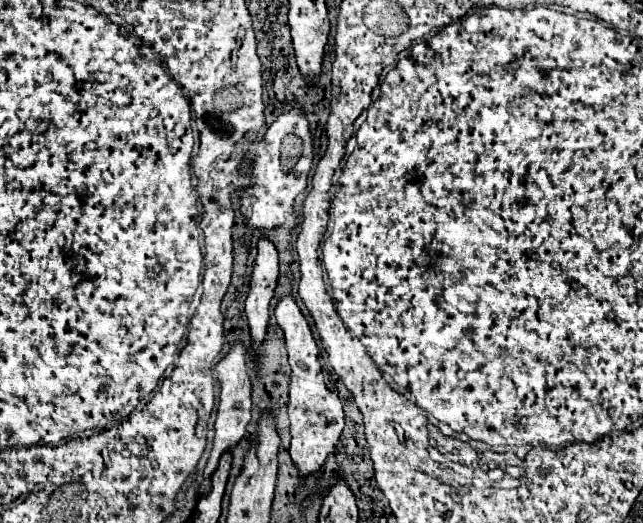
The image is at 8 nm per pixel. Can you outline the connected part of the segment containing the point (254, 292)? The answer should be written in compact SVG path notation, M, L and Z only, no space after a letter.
M260 237L258 255L250 279L250 293L246 297L246 317L254 345L260 345L264 341L276 281L278 281L278 251L268 237Z

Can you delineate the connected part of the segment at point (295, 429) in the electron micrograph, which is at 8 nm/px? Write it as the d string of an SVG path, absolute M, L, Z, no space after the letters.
M290 295L280 297L276 309L274 309L276 321L284 331L288 359L292 367L290 377L290 401L288 401L288 415L290 415L290 433L292 433L292 445L290 455L296 467L300 469L300 475L308 475L312 471L318 471L326 457L334 451L338 437L344 429L344 413L342 403L338 399L338 391L330 391L326 377L322 373L322 365L318 361L320 347L310 331L308 319L296 305L296 301Z

